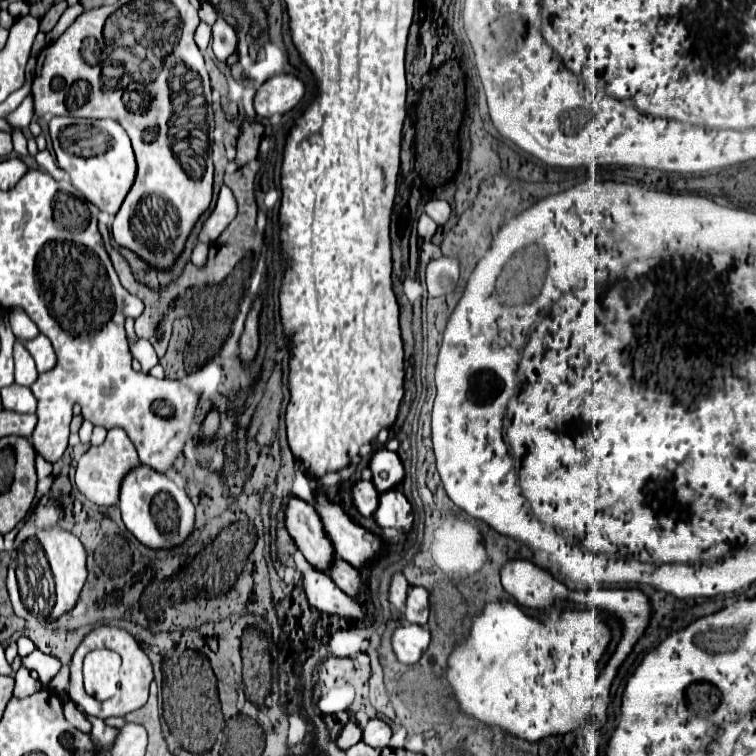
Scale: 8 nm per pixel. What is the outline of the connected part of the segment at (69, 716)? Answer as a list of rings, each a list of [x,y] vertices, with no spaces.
[[[67,700],[65,704],[63,704],[63,714],[65,714],[65,720],[69,722],[69,724],[73,724],[77,730],[81,730],[81,732],[85,732],[85,734],[89,734],[91,732],[91,724],[85,720],[85,714],[71,702],[71,700]]]

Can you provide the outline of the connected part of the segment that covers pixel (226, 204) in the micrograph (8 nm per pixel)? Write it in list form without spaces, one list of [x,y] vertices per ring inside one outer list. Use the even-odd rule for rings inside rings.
[[[223,186],[219,190],[219,196],[217,196],[217,204],[215,208],[211,210],[211,214],[207,216],[207,220],[203,222],[201,226],[201,232],[197,236],[199,242],[205,242],[205,244],[211,244],[219,238],[219,234],[229,226],[229,222],[235,218],[237,214],[237,204],[235,204],[235,198],[231,196],[231,190],[227,186]]]

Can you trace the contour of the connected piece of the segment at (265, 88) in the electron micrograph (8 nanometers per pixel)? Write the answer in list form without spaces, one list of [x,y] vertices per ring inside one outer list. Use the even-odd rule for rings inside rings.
[[[275,74],[261,84],[255,96],[255,110],[261,118],[289,112],[303,98],[303,82],[291,74]]]

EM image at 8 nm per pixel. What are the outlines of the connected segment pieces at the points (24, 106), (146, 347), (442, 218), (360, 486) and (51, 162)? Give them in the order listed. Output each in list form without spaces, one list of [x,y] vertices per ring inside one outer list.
[[[27,96],[23,102],[21,102],[21,108],[17,108],[11,116],[7,116],[5,120],[7,122],[11,122],[13,126],[17,126],[17,128],[25,128],[25,126],[29,126],[29,122],[33,120],[33,98],[31,96]]]
[[[137,338],[135,342],[129,342],[129,350],[131,350],[133,358],[137,358],[139,364],[143,366],[143,372],[149,372],[159,362],[157,356],[155,356],[155,348],[143,338]]]
[[[437,198],[427,200],[427,202],[423,204],[423,208],[425,208],[425,212],[427,212],[439,226],[443,226],[443,224],[449,220],[449,216],[451,216],[451,206],[449,206],[445,200],[437,200]]]
[[[359,480],[351,486],[351,498],[363,516],[371,516],[379,504],[379,492],[367,480]]]
[[[43,150],[43,152],[39,152],[37,156],[35,156],[35,160],[37,160],[37,164],[45,170],[45,172],[49,172],[55,180],[61,180],[63,176],[65,176],[65,172],[61,170],[61,168],[57,168],[57,164],[55,164],[55,158],[47,152],[47,150]]]

